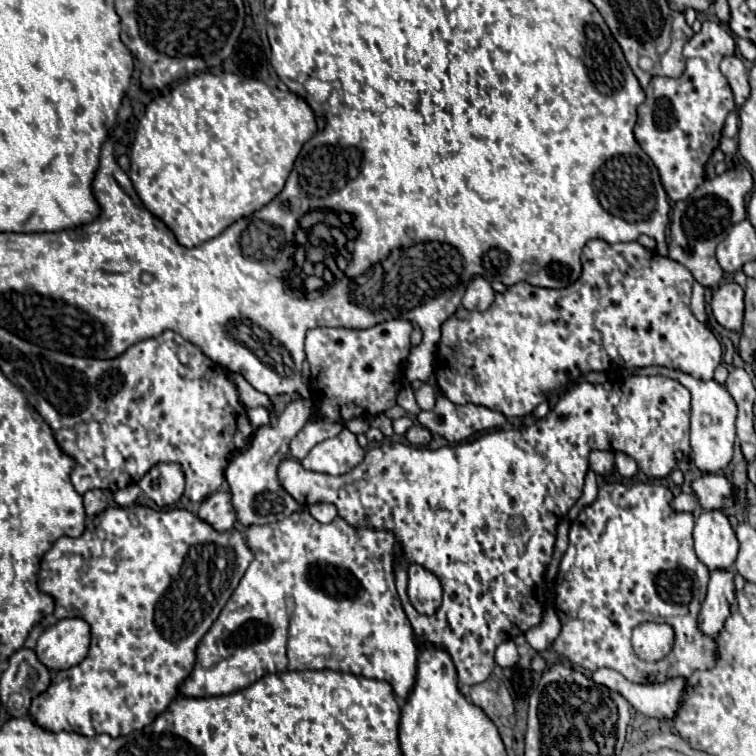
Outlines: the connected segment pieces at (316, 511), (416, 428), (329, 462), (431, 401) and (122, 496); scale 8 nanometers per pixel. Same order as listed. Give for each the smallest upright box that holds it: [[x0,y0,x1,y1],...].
[[308,504,338,522],[404,424,432,446],[302,428,364,474],[416,384,436,410],[114,484,140,506]]

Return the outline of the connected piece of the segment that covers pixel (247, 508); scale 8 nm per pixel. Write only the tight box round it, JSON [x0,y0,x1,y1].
[226,400,310,526]

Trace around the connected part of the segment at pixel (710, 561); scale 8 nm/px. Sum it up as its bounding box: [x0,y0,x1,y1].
[694,510,738,568]

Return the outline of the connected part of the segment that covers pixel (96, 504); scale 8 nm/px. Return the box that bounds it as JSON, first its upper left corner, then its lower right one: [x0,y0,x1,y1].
[84,490,112,516]

